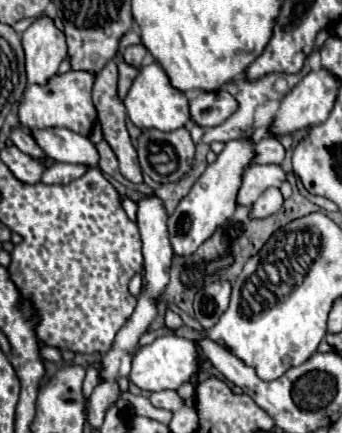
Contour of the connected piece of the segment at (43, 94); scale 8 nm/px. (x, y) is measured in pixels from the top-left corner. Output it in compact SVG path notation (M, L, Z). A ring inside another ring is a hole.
M68 70L66 74L54 74L48 84L30 84L18 108L20 124L28 130L68 128L72 132L88 136L96 124L96 108L90 98L94 78L96 76L86 70Z

